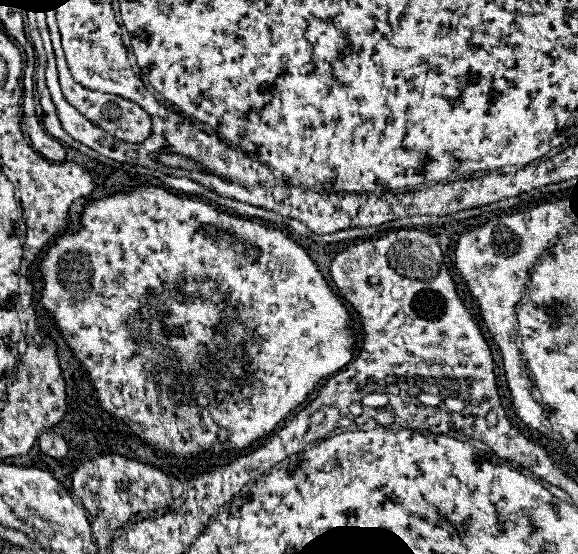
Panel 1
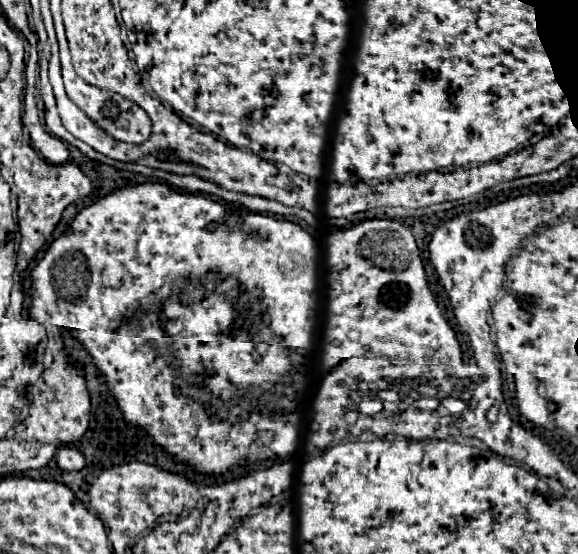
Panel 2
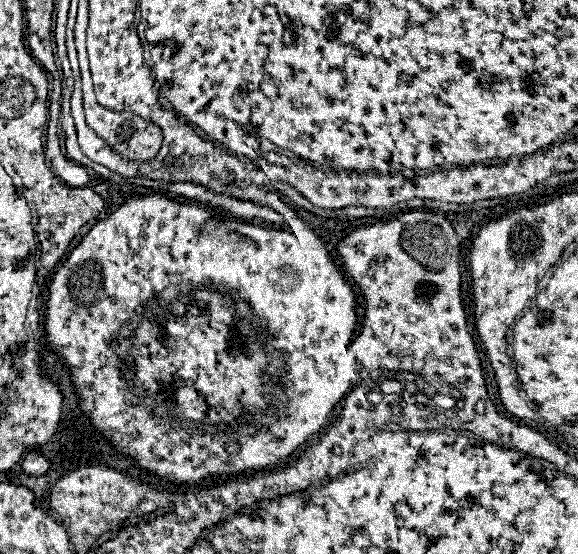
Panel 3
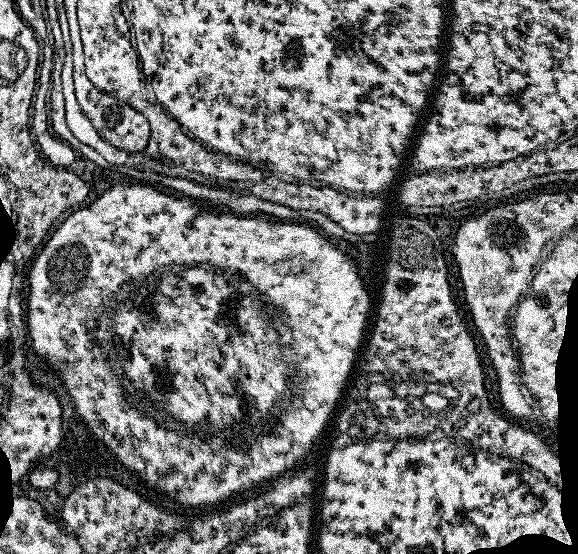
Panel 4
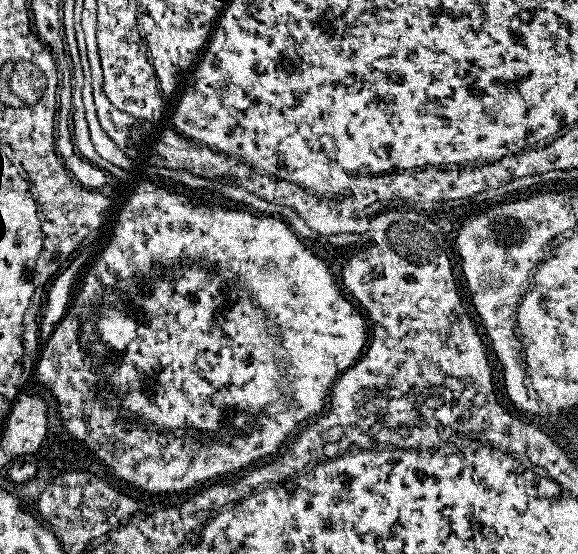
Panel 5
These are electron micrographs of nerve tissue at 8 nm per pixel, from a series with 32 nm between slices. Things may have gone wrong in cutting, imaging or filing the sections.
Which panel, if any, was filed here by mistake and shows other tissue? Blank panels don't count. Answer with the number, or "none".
none

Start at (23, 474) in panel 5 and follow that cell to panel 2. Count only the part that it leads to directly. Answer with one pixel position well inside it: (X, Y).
(70, 459)

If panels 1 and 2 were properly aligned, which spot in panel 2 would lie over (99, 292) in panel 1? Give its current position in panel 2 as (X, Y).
(97, 298)

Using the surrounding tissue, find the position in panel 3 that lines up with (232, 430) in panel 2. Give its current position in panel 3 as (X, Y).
(202, 437)

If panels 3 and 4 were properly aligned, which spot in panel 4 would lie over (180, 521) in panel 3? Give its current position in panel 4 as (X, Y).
(200, 538)

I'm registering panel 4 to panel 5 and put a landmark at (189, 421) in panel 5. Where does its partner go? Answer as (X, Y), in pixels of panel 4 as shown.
(211, 424)

